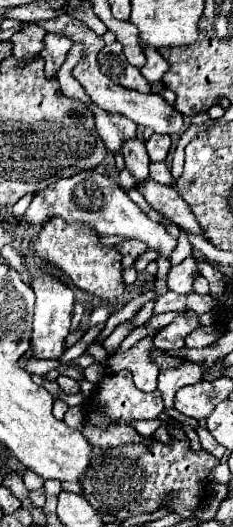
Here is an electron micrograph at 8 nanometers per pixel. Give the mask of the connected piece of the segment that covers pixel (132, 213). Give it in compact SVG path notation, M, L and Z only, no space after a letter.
M96 170L90 172L80 172L76 176L70 178L62 178L58 182L54 182L52 186L36 192L30 208L24 214L24 220L34 224L34 226L42 226L46 220L50 220L52 216L60 216L64 218L68 224L74 222L84 222L88 226L92 226L100 236L126 236L126 238L136 238L148 244L148 248L158 250L160 256L168 256L174 252L176 248L176 240L166 232L166 228L158 222L152 222L130 198L128 194L120 188L118 180L112 176L104 176L98 174Z

